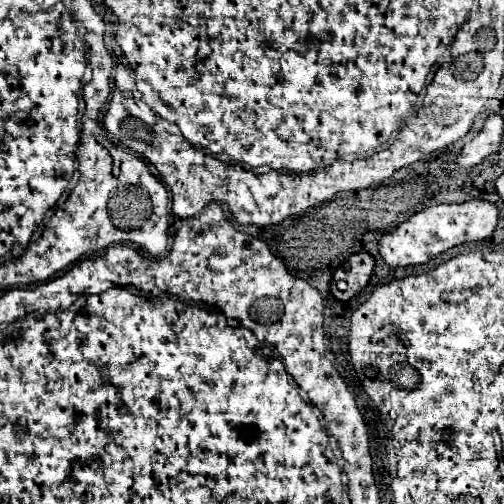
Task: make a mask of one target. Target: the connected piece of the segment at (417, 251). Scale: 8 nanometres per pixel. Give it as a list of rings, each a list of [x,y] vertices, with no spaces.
[[[481,198],[467,200],[461,204],[439,204],[417,212],[411,220],[399,224],[393,232],[385,234],[379,240],[379,254],[389,266],[409,266],[425,264],[437,254],[459,246],[463,242],[477,242],[489,238],[499,224],[499,206]]]

